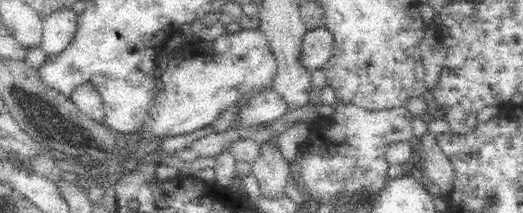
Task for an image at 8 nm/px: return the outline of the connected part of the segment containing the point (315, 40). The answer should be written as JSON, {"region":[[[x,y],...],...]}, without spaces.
{"region":[[[326,28],[307,29],[300,43],[298,66],[312,73],[322,70],[330,58],[333,47],[333,37]]]}

